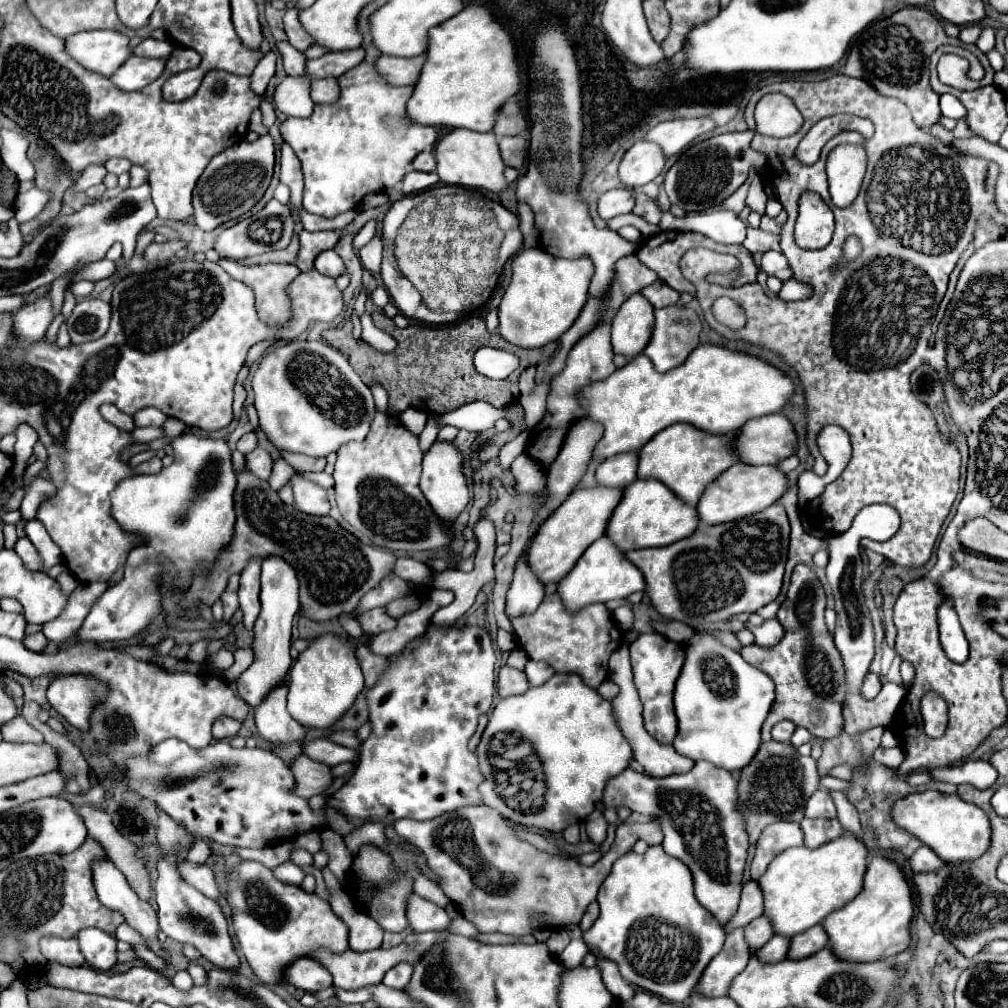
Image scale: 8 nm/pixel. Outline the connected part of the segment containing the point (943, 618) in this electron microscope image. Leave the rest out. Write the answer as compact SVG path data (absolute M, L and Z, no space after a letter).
M947 597L939 607L937 607L937 621L939 621L939 635L941 635L941 645L947 657L955 663L963 663L969 655L969 645L965 639L965 633L959 625L957 613L953 609L953 601Z

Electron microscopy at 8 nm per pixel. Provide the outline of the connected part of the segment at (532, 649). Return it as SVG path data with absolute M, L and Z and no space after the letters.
M557 593L545 597L535 613L515 617L511 623L519 647L529 655L529 659L545 661L557 673L577 673L583 683L593 689L597 689L607 679L607 661L623 641L621 629L615 625L611 611L605 605L591 605L591 609L571 615L563 609Z

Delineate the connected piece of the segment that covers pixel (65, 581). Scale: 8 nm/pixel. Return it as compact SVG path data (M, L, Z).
M63 571L59 577L55 577L57 579L57 583L61 585L61 591L65 591L65 595L69 595L69 593L73 593L73 589L79 585L77 583L77 579L69 573L69 571Z

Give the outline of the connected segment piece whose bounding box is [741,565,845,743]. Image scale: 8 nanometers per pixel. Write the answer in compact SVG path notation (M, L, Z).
M797 565L791 577L787 599L777 611L779 623L785 627L785 637L773 647L743 647L743 659L767 673L775 683L775 701L763 723L763 743L769 741L771 727L783 719L805 727L811 735L821 739L835 737L841 731L841 701L845 695L843 663L835 649L831 635L827 633L825 619L825 591L807 565Z

